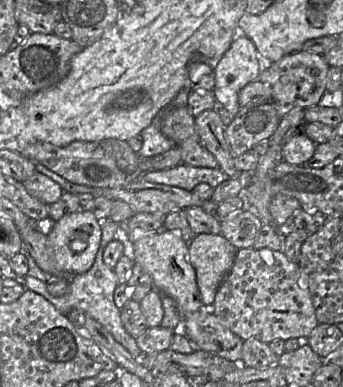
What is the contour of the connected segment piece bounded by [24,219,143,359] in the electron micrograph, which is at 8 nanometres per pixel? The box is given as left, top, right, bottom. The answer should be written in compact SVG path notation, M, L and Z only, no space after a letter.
M110 219L102 223L102 237L100 250L92 267L85 273L72 275L69 277L68 291L63 296L57 297L51 295L47 290L47 283L25 275L25 288L31 290L48 300L58 311L66 315L72 309L81 310L88 316L96 320L113 338L121 344L135 359L141 359L143 353L138 347L135 339L126 331L121 320L121 309L114 302L113 294L117 287L118 280L113 269L108 267L103 261L103 251L106 245L115 240L117 232L123 227L121 223L114 222Z

